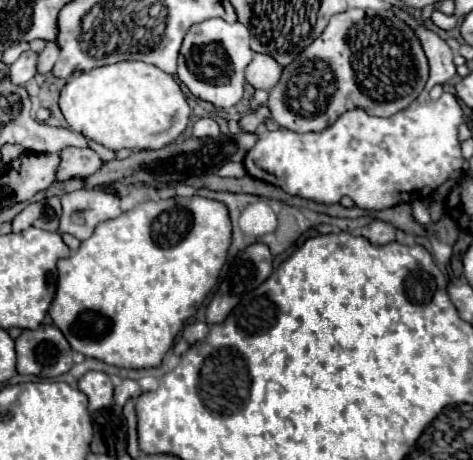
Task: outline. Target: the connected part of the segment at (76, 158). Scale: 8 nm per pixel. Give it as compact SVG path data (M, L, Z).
M67 146L59 152L59 158L59 170L55 172L57 182L65 182L75 176L91 176L103 166L101 156L91 148Z

